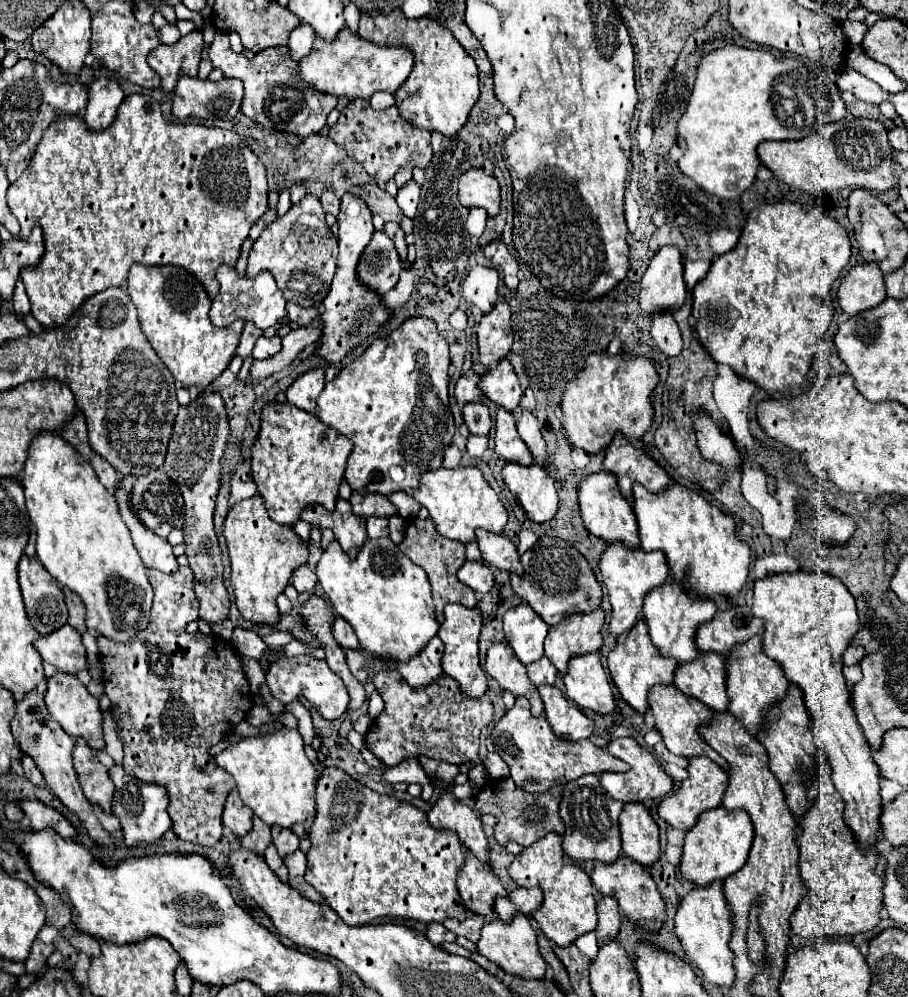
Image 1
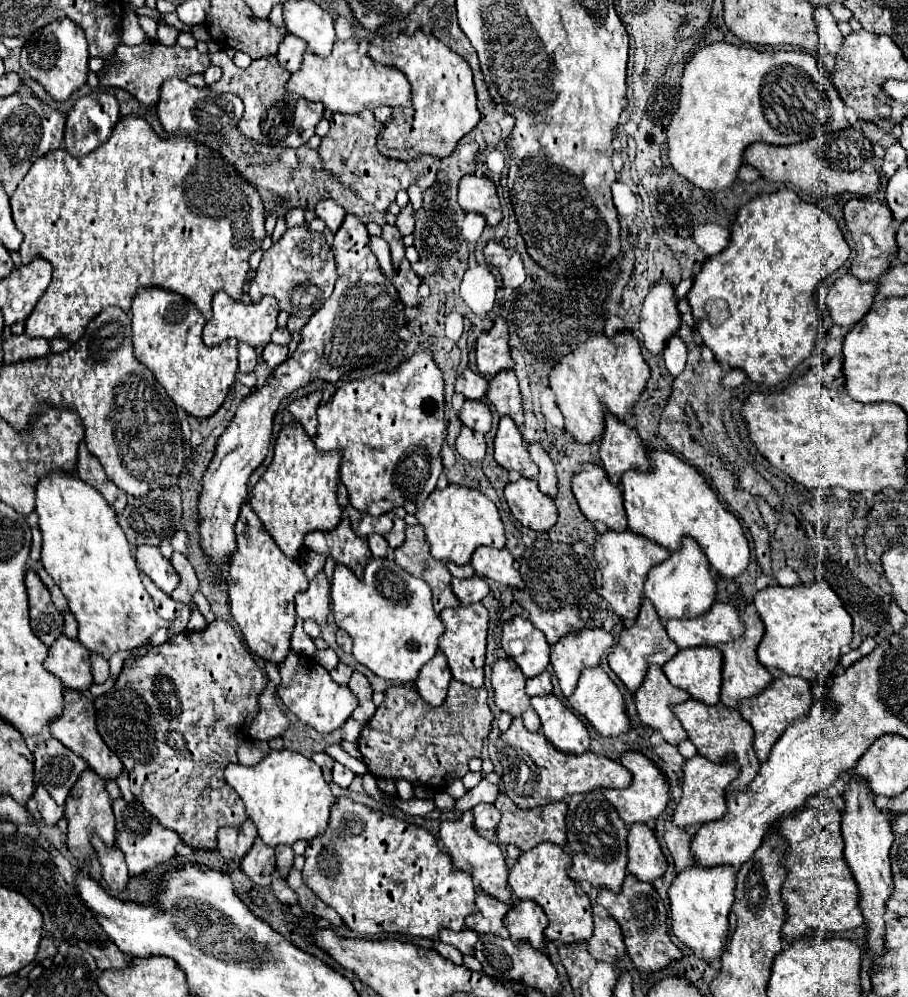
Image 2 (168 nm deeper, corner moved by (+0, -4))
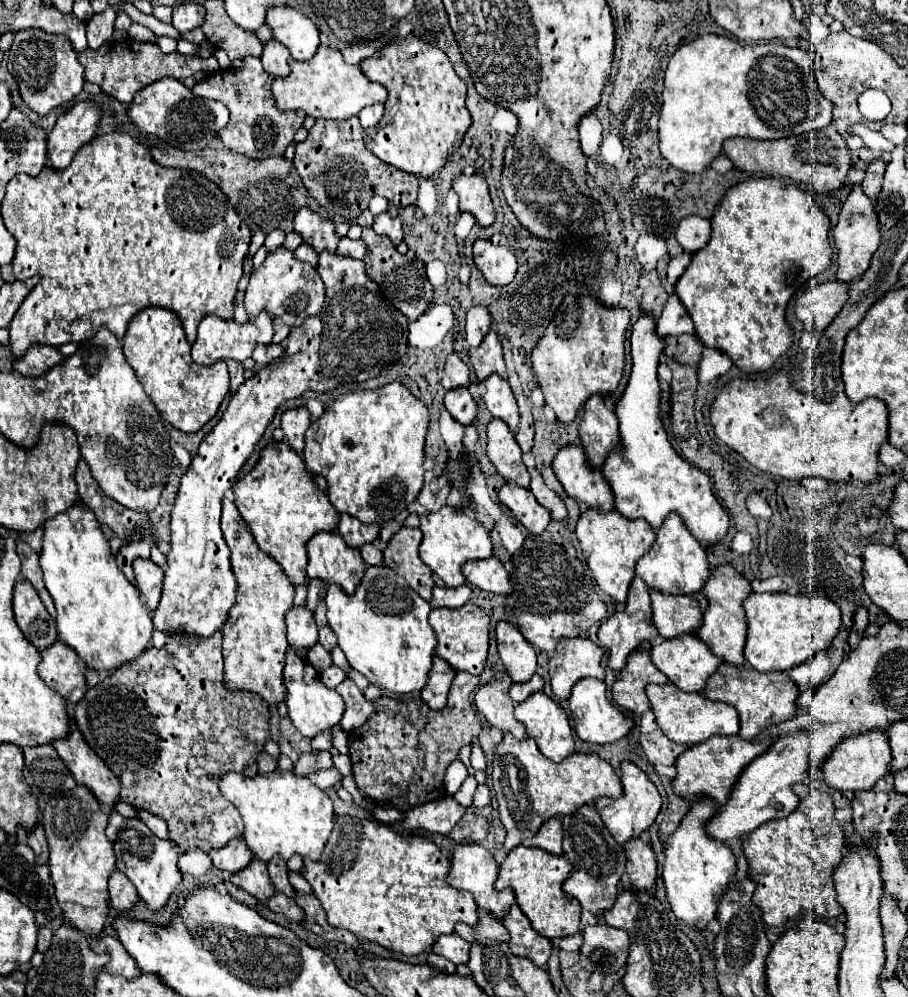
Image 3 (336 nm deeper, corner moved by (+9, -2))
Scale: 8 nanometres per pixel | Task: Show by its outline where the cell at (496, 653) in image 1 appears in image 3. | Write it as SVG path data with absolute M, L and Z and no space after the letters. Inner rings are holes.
M498 673L490 683L480 687L474 695L476 709L486 721L502 733L512 733L516 739L524 739L526 731L520 721L514 719L514 701L508 695L512 679L508 673Z

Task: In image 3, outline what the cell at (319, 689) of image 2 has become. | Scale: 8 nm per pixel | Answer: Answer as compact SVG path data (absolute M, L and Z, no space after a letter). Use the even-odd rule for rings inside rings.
M294 651L286 653L286 667L284 667L284 683L288 689L286 695L286 705L288 705L288 715L294 723L294 727L304 735L304 737L316 737L320 731L332 729L344 713L344 701L338 697L334 689L328 689L320 681L320 673L302 657L298 657Z

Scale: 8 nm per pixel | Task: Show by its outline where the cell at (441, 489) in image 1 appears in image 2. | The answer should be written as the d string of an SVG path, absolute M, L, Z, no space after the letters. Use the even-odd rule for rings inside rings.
M449 483L445 489L435 489L423 503L419 503L415 515L425 527L425 539L435 559L449 559L457 565L463 565L471 561L471 553L479 545L505 545L505 531L499 509L485 493L477 489L459 483Z

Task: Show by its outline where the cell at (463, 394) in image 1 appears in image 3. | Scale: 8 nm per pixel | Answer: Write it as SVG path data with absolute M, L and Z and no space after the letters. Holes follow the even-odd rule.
M452 351L448 353L446 357L446 363L444 363L444 377L440 379L440 385L444 389L454 389L454 387L460 387L460 385L468 385L470 381L470 369L468 365Z

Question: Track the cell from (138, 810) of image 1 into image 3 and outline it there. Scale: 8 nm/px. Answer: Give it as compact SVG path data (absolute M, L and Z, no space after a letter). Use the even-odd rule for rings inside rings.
M118 811L110 813L110 821L106 827L106 837L110 839L114 853L116 853L116 867L134 883L138 889L140 899L152 909L160 911L166 907L168 899L176 893L182 873L178 871L178 853L172 845L172 841L162 841L158 839L140 819L126 819Z

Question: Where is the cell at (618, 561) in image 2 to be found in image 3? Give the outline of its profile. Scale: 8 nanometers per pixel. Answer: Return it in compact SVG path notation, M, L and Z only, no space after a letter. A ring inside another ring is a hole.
M586 509L578 519L576 537L598 587L606 591L616 603L624 603L630 581L634 579L634 565L644 553L648 553L656 539L654 529L646 519L626 519L614 509L606 513L598 509Z

